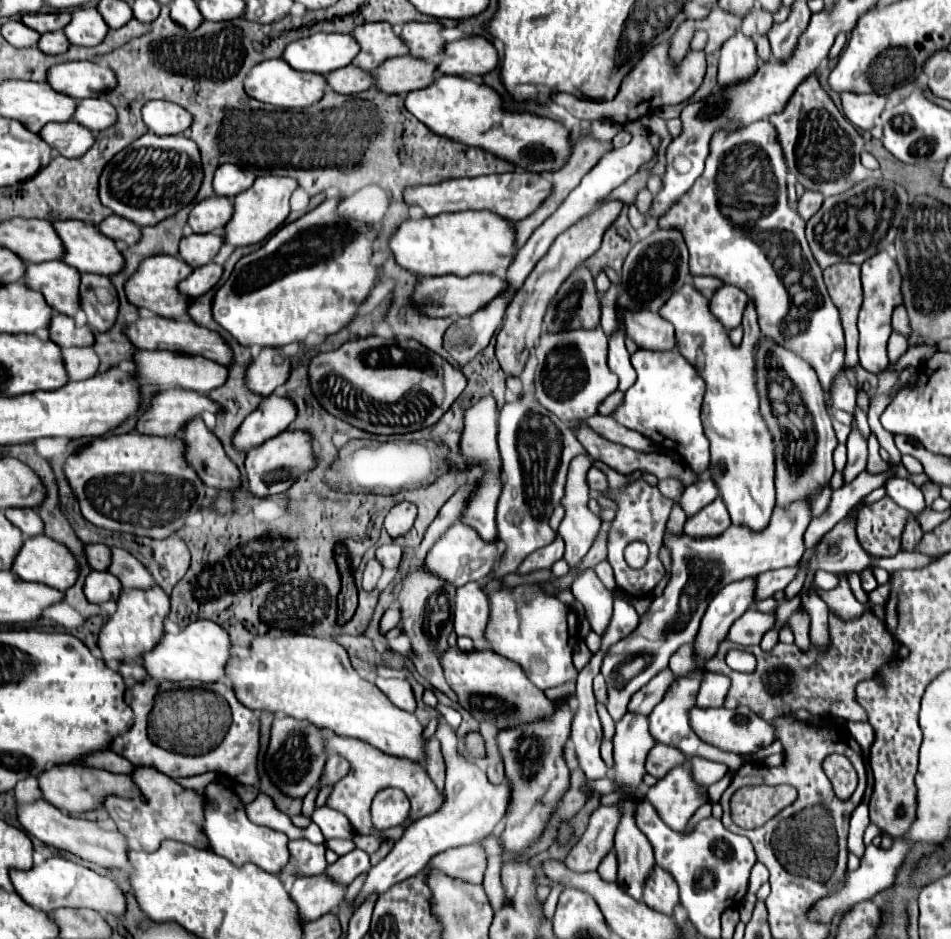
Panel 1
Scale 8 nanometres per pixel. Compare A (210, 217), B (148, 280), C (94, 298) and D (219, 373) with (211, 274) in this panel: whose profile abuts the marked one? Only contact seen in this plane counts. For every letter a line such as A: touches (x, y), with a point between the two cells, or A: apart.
A: apart
B: touches (181, 281)
C: apart
D: apart

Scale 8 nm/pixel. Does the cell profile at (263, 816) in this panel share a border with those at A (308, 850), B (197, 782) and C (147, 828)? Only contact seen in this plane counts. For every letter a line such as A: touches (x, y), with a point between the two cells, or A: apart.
A: touches (307, 839)
B: apart
C: apart

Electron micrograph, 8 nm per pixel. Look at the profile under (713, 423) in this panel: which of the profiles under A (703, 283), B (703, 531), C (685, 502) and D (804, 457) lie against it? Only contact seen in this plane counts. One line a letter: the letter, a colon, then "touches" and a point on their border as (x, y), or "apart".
A: touches (696, 288)
B: touches (726, 508)
C: touches (714, 484)
D: touches (765, 421)

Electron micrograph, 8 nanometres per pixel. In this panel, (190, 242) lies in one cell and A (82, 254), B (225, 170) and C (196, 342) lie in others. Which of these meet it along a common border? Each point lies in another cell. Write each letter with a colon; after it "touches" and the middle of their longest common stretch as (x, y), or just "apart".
A: apart
B: apart
C: apart

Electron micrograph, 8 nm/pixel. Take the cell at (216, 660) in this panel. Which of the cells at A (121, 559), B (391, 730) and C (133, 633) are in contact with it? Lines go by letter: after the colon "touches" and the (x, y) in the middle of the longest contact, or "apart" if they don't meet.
A: apart
B: touches (225, 668)
C: touches (152, 649)

